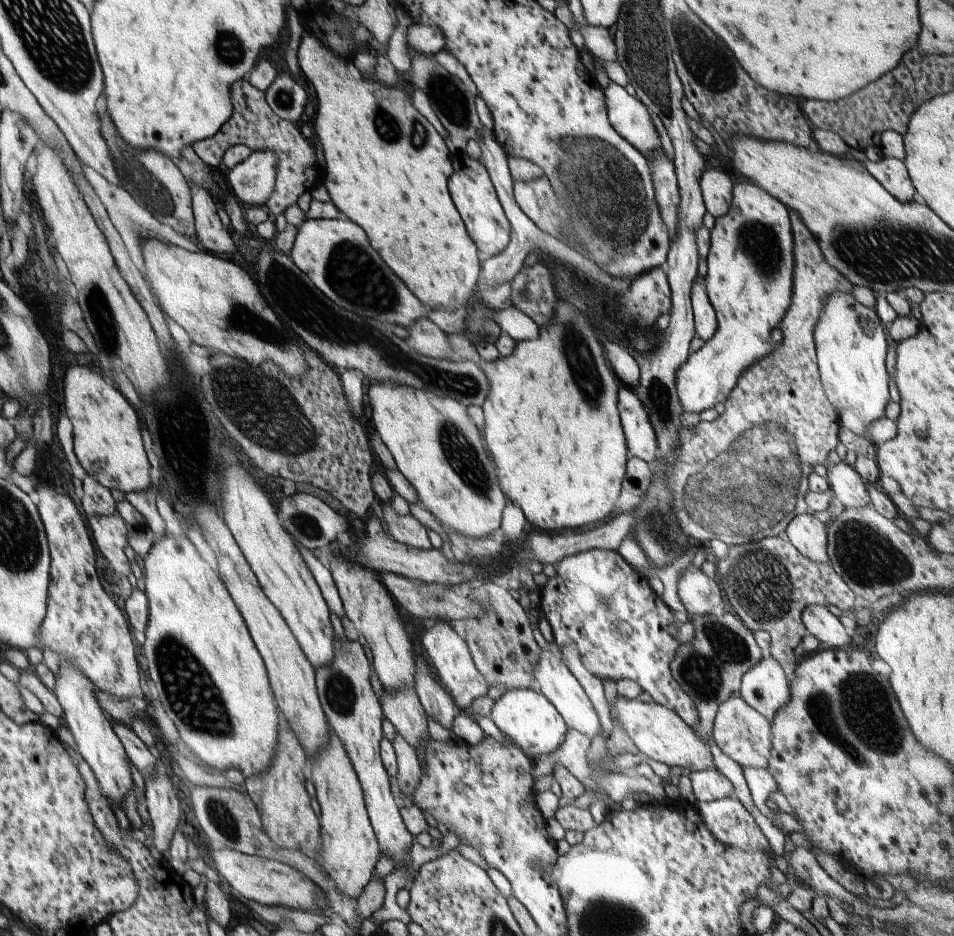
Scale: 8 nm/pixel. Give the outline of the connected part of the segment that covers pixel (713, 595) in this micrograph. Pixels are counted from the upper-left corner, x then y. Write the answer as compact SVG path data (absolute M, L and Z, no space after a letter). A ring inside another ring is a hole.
M687 566L677 582L678 596L689 616L710 614L720 606L722 592L718 584L708 577L701 568Z

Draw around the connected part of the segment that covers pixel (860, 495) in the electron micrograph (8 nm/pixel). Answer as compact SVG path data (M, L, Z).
M826 458L824 464L827 470L829 489L835 498L845 507L863 507L870 504L869 494L863 478L844 461L831 464Z

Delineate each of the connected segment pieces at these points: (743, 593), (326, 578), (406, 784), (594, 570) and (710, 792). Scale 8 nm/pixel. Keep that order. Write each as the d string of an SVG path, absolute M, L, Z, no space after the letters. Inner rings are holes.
M780 537L764 538L760 542L732 546L726 560L718 562L718 574L724 594L728 596L732 608L743 623L751 630L766 630L770 634L771 655L780 663L794 658L794 650L807 633L801 616L808 605L838 606L845 613L851 613L860 600L848 588L848 585L834 572L832 565L814 562L806 558L789 540Z
M294 538L293 541L295 542L297 549L301 552L306 566L308 566L313 577L316 579L322 596L329 606L329 610L332 610L332 612L335 612L341 618L345 614L345 610L336 583L331 575L331 570L318 561L314 556L313 551L302 546Z
M396 733L391 742L397 756L397 782L401 798L406 806L413 802L413 792L421 779L423 771L418 761L417 750L400 734Z
M589 550L584 551L578 554L573 554L560 559L560 562L555 564L556 574L555 576L548 577L547 582L540 586L540 612L541 616L546 618L553 630L553 639L556 642L558 647L566 646L568 643L577 644L582 662L584 666L590 670L590 672L595 676L596 681L601 679L614 680L618 682L620 679L630 679L634 682L637 682L644 690L646 697L650 700L656 701L662 706L667 706L670 710L673 710L678 714L686 724L689 724L691 727L695 725L697 721L697 710L695 709L692 699L681 689L681 686L674 680L674 677L671 673L670 663L674 658L674 655L677 653L677 648L680 646L680 643L688 642L692 640L695 630L693 624L690 620L685 623L676 621L672 611L668 608L668 605L654 593L654 590L650 587L648 579L644 574L639 573L635 568L632 568L630 564L622 558L622 555L618 551L609 551L609 550ZM670 626L676 626L676 634L674 636L670 634Z
M716 767L689 772L693 792L698 801L710 802L729 797L734 789L730 780Z

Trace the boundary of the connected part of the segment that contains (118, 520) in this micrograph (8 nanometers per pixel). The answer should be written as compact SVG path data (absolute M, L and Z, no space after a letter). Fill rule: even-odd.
M119 514L88 517L96 546L108 560L115 572L121 576L130 574L130 561L124 553L128 545L127 534L130 528Z

